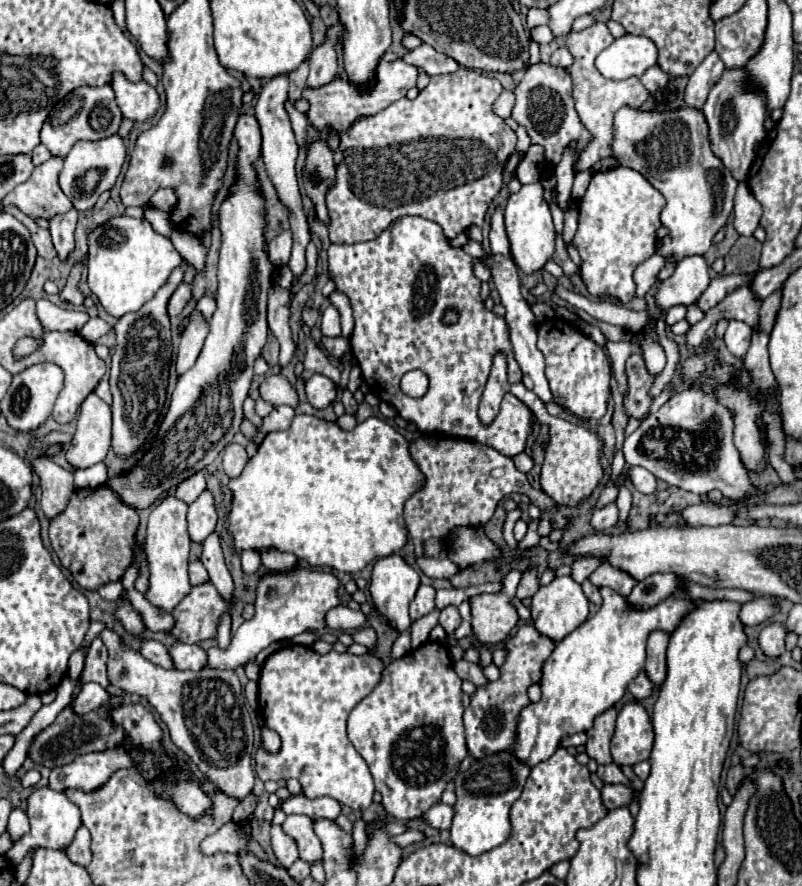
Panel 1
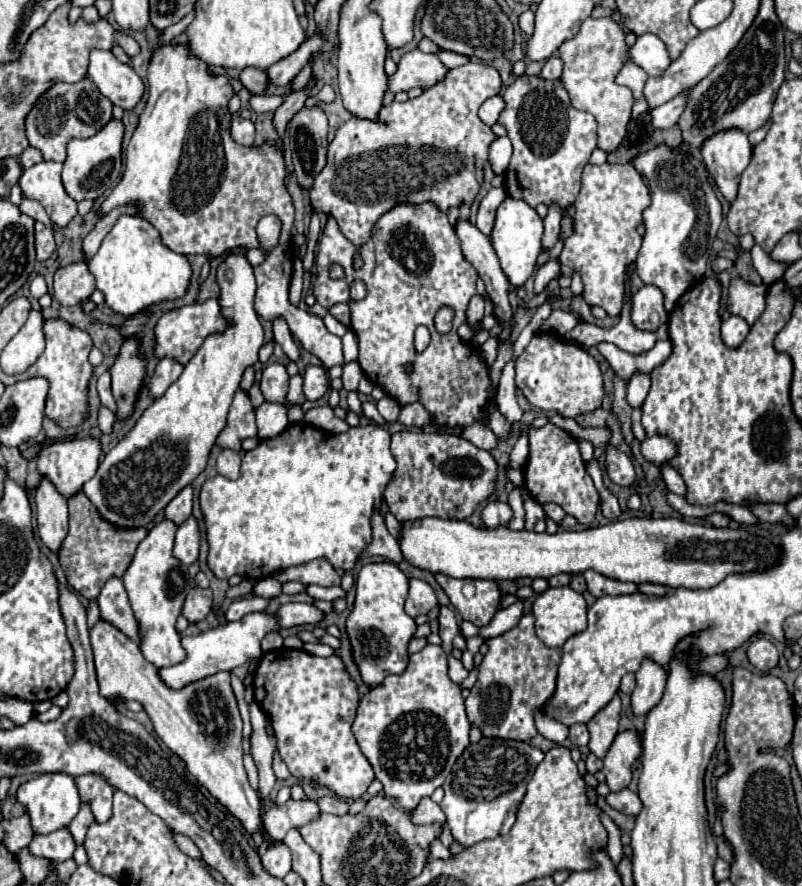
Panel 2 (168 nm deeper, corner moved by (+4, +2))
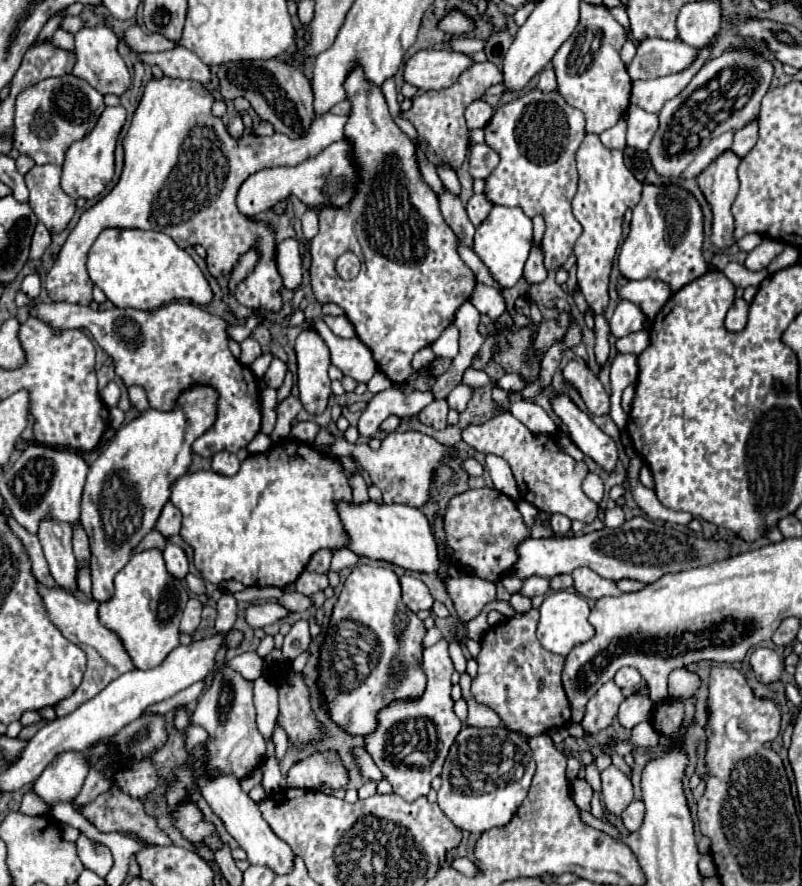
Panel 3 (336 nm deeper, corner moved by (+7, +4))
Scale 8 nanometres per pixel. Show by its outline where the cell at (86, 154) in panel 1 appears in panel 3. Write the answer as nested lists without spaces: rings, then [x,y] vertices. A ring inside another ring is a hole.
[[[123,106],[105,108],[105,112],[101,114],[99,122],[91,130],[91,134],[85,136],[79,142],[73,142],[69,146],[69,150],[65,152],[63,174],[61,174],[61,188],[63,188],[63,192],[67,192],[75,200],[77,198],[91,200],[91,198],[99,196],[105,190],[105,186],[113,178],[113,154],[115,154],[117,138],[119,138],[119,132],[121,132],[123,124],[125,124],[125,110],[123,110]]]

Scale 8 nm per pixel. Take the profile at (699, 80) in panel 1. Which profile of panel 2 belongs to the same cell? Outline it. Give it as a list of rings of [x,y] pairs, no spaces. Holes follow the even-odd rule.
[[[682,92],[680,96],[666,102],[664,106],[650,110],[650,124],[652,124],[654,130],[668,130],[678,122],[678,118],[680,118],[680,114],[684,112],[684,106],[686,106],[686,94],[688,92]]]

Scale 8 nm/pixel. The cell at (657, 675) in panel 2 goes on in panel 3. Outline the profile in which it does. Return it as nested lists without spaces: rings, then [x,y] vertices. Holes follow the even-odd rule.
[[[631,694],[619,706],[619,722],[625,728],[633,728],[641,722],[649,722],[655,710],[655,702],[649,696]]]

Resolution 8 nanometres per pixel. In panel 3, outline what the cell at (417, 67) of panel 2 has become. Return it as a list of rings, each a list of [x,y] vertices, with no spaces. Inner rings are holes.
[[[419,50],[405,62],[403,78],[419,90],[449,88],[473,64],[465,54],[451,50]]]

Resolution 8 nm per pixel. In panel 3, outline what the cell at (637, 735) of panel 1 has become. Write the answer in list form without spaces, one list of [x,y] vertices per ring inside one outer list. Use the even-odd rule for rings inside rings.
[[[611,764],[609,768],[605,768],[601,772],[601,780],[603,780],[603,802],[607,812],[613,814],[621,814],[625,810],[625,806],[633,800],[633,786],[631,786],[631,778],[621,772],[615,764]]]

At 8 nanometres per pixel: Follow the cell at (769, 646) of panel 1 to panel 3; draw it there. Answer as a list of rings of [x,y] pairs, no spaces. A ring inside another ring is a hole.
[[[761,646],[761,648],[753,650],[751,666],[753,666],[757,680],[761,680],[763,684],[771,684],[771,682],[779,680],[781,670],[783,670],[783,660],[779,658],[779,654],[775,650]]]

